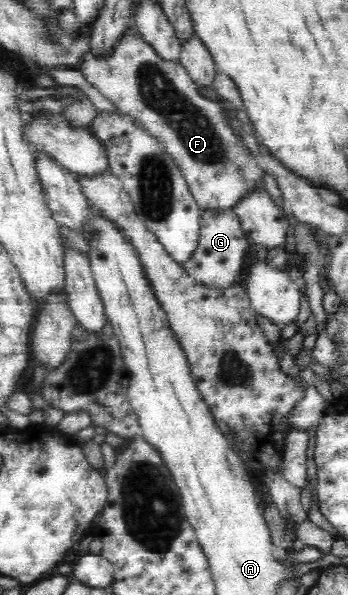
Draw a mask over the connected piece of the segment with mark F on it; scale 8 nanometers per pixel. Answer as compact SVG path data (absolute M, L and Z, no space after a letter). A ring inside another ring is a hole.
M126 27L123 37L115 43L109 57L96 55L87 49L75 69L81 71L87 82L97 88L105 99L111 101L120 113L130 115L134 121L140 123L146 133L164 146L166 153L172 156L178 169L182 171L193 199L202 211L209 208L233 210L234 205L249 194L249 191L264 190L265 173L243 140L228 125L223 104L201 95L200 87L193 82L179 60L166 61L158 57L153 47L138 33L137 27Z

